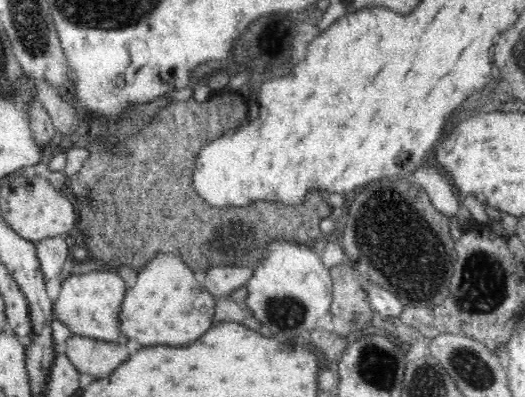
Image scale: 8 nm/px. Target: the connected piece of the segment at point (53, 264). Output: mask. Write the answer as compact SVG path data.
M48 237L35 242L35 248L41 270L46 281L59 277L66 262L71 262L71 253L64 237Z

